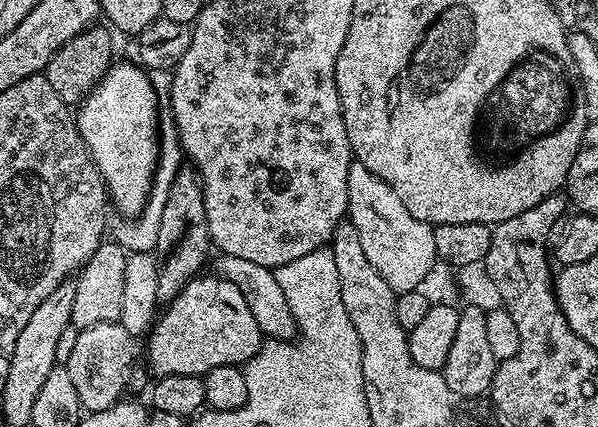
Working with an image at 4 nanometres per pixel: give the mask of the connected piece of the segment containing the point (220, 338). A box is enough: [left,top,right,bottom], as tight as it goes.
[145,275,263,377]

